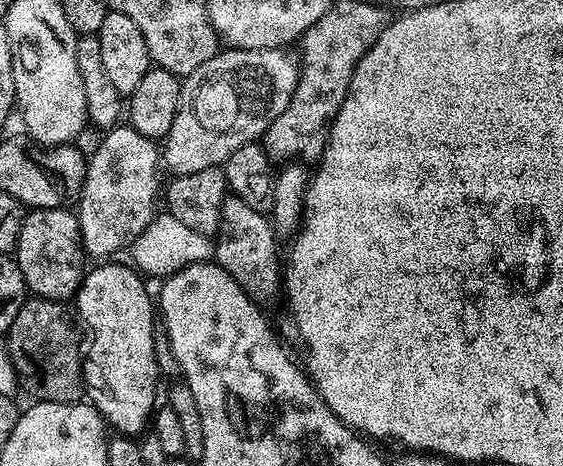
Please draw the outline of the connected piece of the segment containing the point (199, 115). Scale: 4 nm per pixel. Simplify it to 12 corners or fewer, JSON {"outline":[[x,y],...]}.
{"outline":[[226,47],[181,78],[174,177],[219,168],[290,106],[299,58]]}

